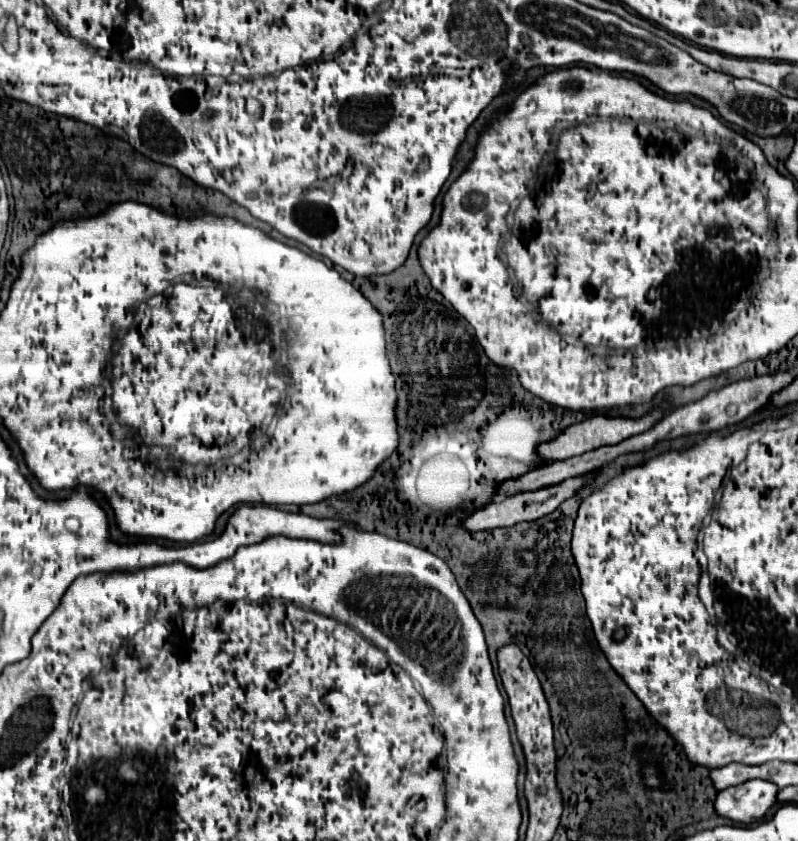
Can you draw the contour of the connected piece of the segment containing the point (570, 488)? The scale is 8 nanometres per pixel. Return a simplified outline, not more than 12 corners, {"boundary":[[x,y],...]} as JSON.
{"boundary":[[584,477],[496,497],[460,525],[488,531],[536,521],[576,495]]}

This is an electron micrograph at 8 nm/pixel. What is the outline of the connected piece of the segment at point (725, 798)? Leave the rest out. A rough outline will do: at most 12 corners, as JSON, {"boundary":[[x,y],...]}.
{"boundary":[[758,779],[716,795],[716,815],[754,823],[778,787]]}

